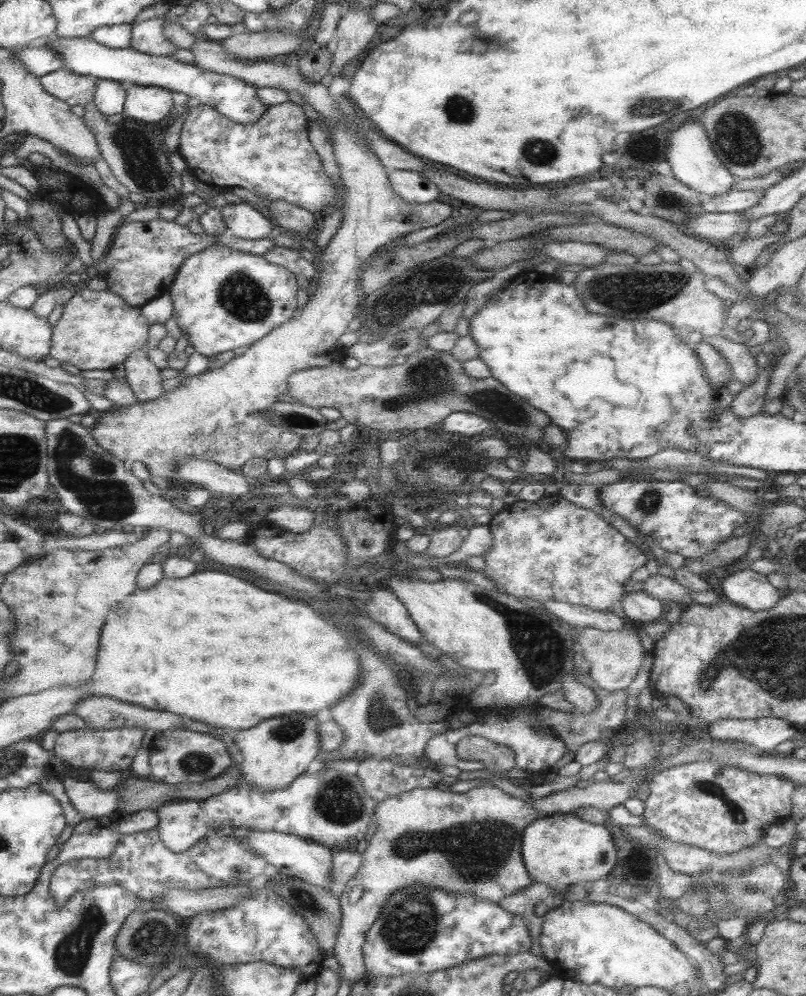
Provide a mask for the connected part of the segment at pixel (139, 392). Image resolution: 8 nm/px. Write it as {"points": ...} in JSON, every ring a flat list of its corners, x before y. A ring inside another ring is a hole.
{"points":[[145,349,130,352,119,366,139,403,162,395,160,370,147,359]]}

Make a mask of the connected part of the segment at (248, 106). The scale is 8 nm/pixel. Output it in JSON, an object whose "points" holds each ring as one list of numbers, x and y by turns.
{"points":[[51,36,39,41,53,49,61,59,62,67,71,73,90,77,95,80,111,80,124,89,130,85,159,87,179,94,184,94,191,100,197,100,199,105,209,106,225,119,237,124,253,124,259,121,265,113,265,107,255,95,257,88,249,86,243,80,203,72,195,65,188,65,168,56,153,56,135,52,127,48,107,48,89,37,59,38]]}

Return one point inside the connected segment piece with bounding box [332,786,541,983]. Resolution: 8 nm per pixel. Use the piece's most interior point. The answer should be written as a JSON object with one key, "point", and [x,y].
{"point":[467,843]}

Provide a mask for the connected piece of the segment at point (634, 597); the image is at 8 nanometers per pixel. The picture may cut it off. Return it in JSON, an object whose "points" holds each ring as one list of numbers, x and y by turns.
{"points":[[641,591,626,593,619,606,625,618,637,622,657,622,664,612,661,601]]}

